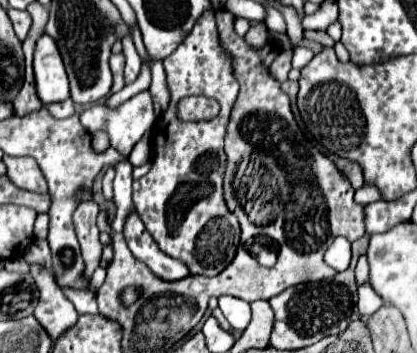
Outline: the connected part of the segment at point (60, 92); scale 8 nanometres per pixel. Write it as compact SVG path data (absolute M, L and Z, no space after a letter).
M46 33L36 41L34 79L36 79L36 95L44 105L60 103L70 97L62 57L56 49L56 41Z

